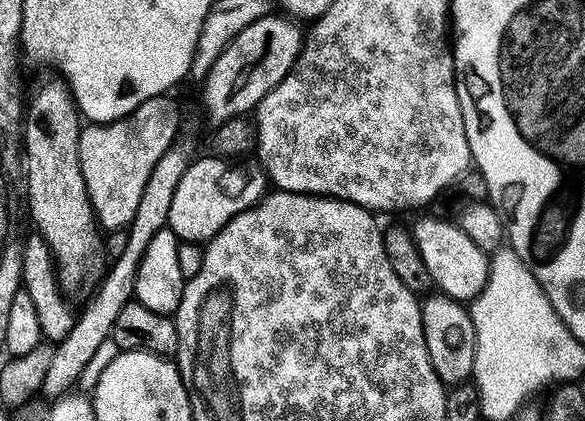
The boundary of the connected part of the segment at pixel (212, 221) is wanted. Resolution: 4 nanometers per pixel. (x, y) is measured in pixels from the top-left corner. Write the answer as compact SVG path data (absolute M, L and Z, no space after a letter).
M218 157L206 158L199 160L196 158L189 163L186 173L176 187L176 193L173 194L166 226L180 241L202 244L213 238L230 219L237 217L237 213L249 209L269 191L267 174L259 165L250 167L247 161L228 161Z

